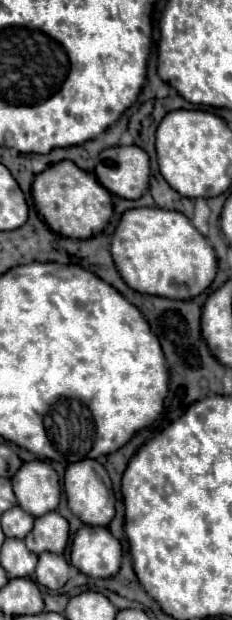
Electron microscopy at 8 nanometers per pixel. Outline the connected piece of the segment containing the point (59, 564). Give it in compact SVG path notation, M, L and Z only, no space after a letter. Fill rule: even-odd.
M51 552L39 554L39 564L35 568L37 584L49 590L59 590L65 586L67 578L69 578L69 564L61 554L51 554Z

